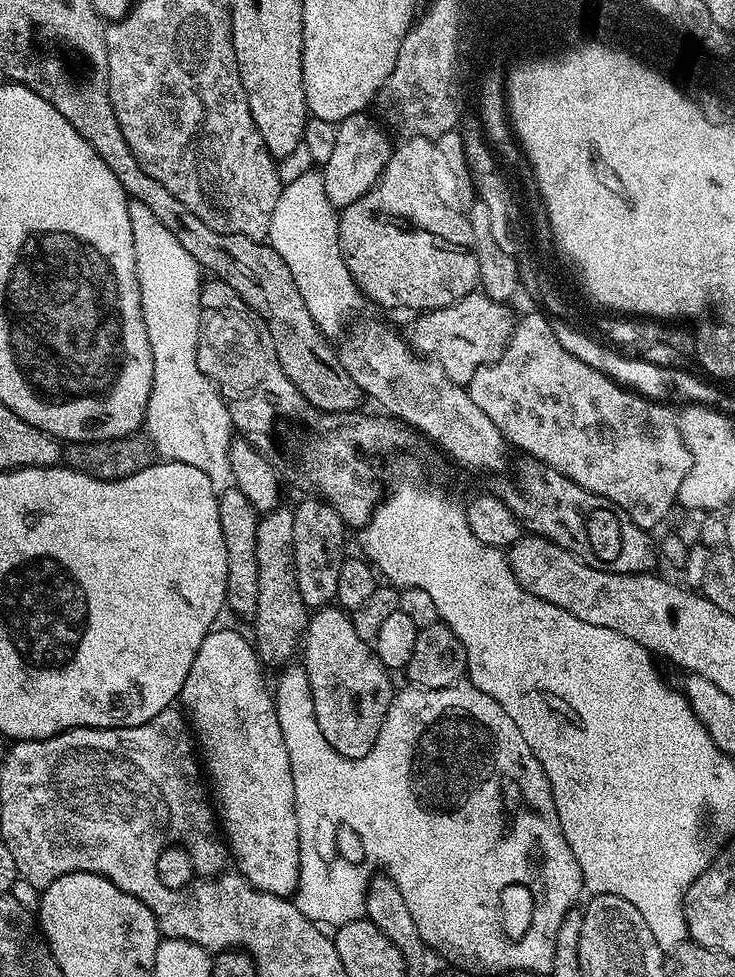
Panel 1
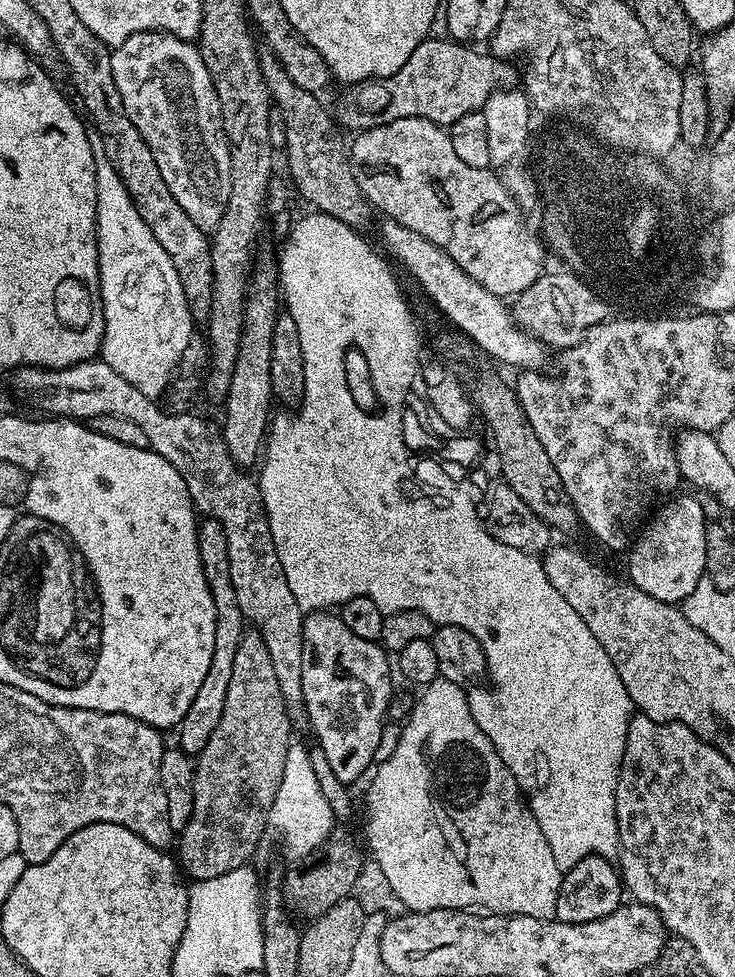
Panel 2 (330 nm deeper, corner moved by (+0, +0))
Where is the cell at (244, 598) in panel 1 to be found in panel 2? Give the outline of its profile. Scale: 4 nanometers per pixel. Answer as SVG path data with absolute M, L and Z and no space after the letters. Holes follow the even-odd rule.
M207 518L199 521L198 558L202 558L202 574L206 574L206 586L210 586L210 594L214 598L214 655L210 657L210 670L206 670L206 679L198 686L198 694L194 694L194 702L190 702L190 710L181 718L178 725L180 740L178 746L189 754L199 754L210 742L210 734L214 734L214 726L222 718L222 706L226 706L226 690L230 687L230 673L234 671L234 654L238 650L238 642L244 637L246 621L238 606L238 598L234 595L234 586L230 582L230 553L226 550L226 530L217 520Z

